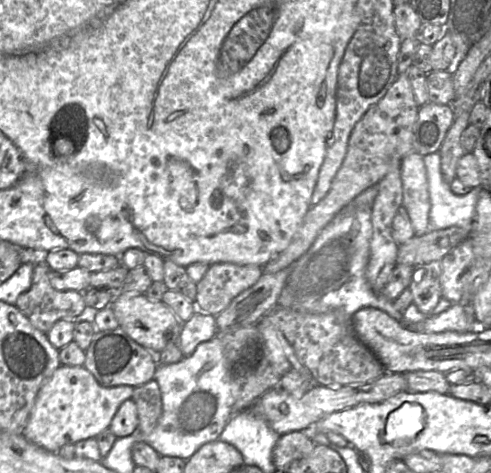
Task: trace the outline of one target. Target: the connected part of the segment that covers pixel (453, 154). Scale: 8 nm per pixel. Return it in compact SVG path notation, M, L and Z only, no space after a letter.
M459 112L457 114L438 151L441 162L441 173L448 184L456 177L456 167L459 158L466 153L460 144L460 135L469 124L469 113Z

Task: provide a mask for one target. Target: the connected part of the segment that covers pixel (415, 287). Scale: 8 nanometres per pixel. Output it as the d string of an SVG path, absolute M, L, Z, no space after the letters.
M432 261L412 267L408 289L412 294L412 303L425 316L433 315L433 309L442 297L440 274L440 261Z

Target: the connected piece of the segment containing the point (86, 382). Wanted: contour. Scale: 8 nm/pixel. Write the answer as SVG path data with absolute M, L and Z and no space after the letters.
M60 365L39 389L22 435L50 452L66 444L95 438L108 429L120 405L132 397L134 388L104 387L84 366Z

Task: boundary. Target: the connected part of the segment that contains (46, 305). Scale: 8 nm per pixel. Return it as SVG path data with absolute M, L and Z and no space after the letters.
M44 263L34 264L31 287L19 295L15 306L38 330L47 333L60 319L74 320L86 307L83 292L75 290L60 291L50 284L50 268Z

